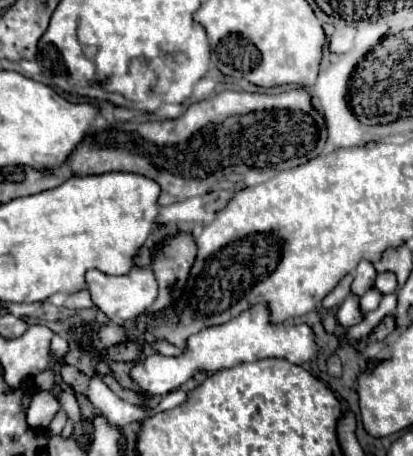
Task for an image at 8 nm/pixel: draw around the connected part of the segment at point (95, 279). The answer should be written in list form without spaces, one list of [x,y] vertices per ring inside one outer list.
[[[133,268],[127,276],[107,276],[99,270],[89,270],[85,278],[87,278],[87,288],[91,292],[91,300],[99,310],[107,314],[109,320],[117,320],[117,322],[133,320],[139,314],[143,314],[157,298],[157,280],[151,270]]]

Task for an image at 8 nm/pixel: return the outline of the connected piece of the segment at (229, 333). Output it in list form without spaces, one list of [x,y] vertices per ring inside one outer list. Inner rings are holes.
[[[259,302],[239,316],[231,318],[225,324],[209,326],[207,330],[199,330],[189,336],[187,346],[181,356],[161,356],[151,354],[143,360],[137,360],[129,370],[129,378],[139,386],[139,390],[147,396],[165,396],[171,390],[177,390],[197,372],[217,372],[223,368],[233,368],[241,362],[253,362],[261,358],[285,358],[293,364],[305,364],[313,360],[317,352],[315,334],[307,324],[273,324],[269,320],[267,302]]]

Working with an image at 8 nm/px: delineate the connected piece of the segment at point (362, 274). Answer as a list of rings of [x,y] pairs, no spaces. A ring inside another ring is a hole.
[[[363,260],[363,262],[359,262],[359,266],[355,268],[353,276],[355,276],[355,280],[353,280],[351,292],[357,294],[357,296],[363,296],[369,288],[373,288],[375,278],[377,278],[377,272],[375,272],[375,268],[373,268],[371,262]]]

